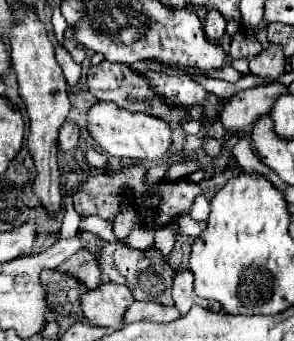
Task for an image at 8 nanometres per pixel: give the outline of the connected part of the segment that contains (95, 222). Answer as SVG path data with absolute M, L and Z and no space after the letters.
M87 216L87 218L81 218L79 222L79 232L91 232L103 240L117 240L115 234L113 234L113 228L111 228L111 222L103 222L103 218L95 218L95 216Z

